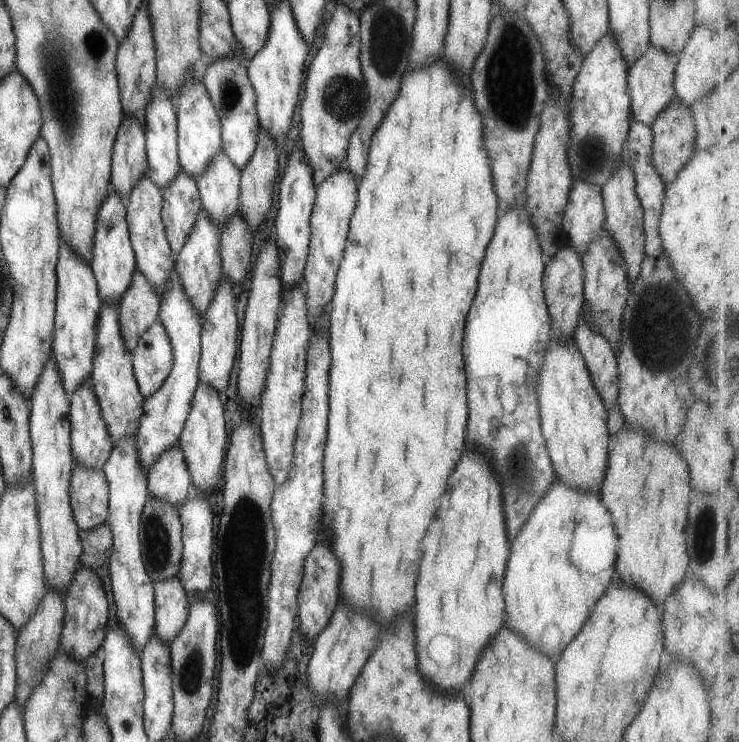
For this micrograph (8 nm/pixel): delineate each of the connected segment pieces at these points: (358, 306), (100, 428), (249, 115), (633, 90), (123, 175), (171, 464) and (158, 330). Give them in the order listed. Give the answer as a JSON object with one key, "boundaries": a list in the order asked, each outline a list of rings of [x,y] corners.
{"boundaries":[[[[434,58],[432,64],[424,64],[402,76],[400,92],[396,100],[388,106],[384,120],[380,122],[380,126],[376,128],[372,136],[368,164],[358,185],[357,198],[358,206],[354,209],[350,219],[350,232],[346,238],[344,258],[336,272],[336,288],[334,288],[336,292],[329,307],[328,342],[330,342],[332,366],[328,372],[328,408],[330,410],[323,462],[324,470],[326,470],[324,474],[326,492],[324,492],[321,508],[323,513],[326,510],[328,514],[326,514],[326,520],[322,517],[321,521],[330,524],[332,528],[330,532],[334,532],[332,550],[340,556],[340,562],[342,562],[342,596],[346,596],[346,600],[352,606],[376,610],[380,614],[380,622],[388,622],[396,614],[404,612],[408,604],[414,600],[414,582],[418,574],[418,562],[420,562],[420,540],[434,514],[436,500],[440,500],[446,488],[446,478],[450,476],[452,468],[456,466],[456,460],[460,458],[462,448],[466,446],[464,430],[468,424],[468,400],[466,400],[468,388],[466,388],[464,358],[462,358],[462,338],[464,338],[466,314],[468,314],[472,298],[476,296],[476,282],[478,282],[478,272],[480,272],[480,264],[484,258],[484,250],[488,246],[488,240],[492,238],[494,224],[498,218],[498,198],[494,192],[490,158],[488,158],[488,150],[484,144],[484,124],[474,104],[472,86],[464,84],[460,76],[456,74],[456,70],[444,58]]],[[[89,380],[80,383],[80,388],[69,397],[69,412],[71,426],[71,447],[74,462],[82,464],[84,468],[92,468],[92,470],[102,470],[102,466],[106,464],[113,442],[108,434],[108,426],[102,418],[102,410],[98,404],[98,398],[94,394],[94,387]]],[[[236,45],[232,56],[228,56],[224,60],[216,60],[208,65],[204,80],[202,80],[218,116],[220,116],[221,149],[240,170],[250,162],[258,144],[258,134],[260,134],[260,123],[256,112],[256,94],[254,94],[254,88],[248,78],[248,72],[244,68],[247,62],[248,58],[244,56],[244,50],[240,48],[240,45]]],[[[649,44],[646,54],[630,68],[628,88],[631,104],[629,111],[632,121],[651,127],[654,118],[674,100],[674,80],[678,60],[679,54],[670,54],[662,48],[656,48],[656,46]]],[[[130,116],[123,117],[111,158],[111,186],[125,200],[147,173],[145,142],[145,129],[140,122]]],[[[179,445],[162,452],[148,468],[147,491],[150,496],[174,506],[182,506],[191,493],[190,471]]],[[[156,322],[140,336],[133,353],[136,382],[143,398],[150,398],[162,388],[174,364],[169,334],[161,322]]]]}

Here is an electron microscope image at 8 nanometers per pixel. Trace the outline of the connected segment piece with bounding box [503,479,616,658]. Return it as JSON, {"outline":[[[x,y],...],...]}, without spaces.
{"outline":[[[556,479],[548,492],[536,502],[534,510],[530,512],[528,520],[524,522],[522,530],[518,532],[516,540],[510,546],[510,558],[506,567],[503,578],[503,595],[506,600],[506,626],[510,626],[514,632],[518,632],[522,638],[526,638],[538,652],[550,656],[558,656],[563,650],[580,634],[580,630],[584,626],[584,622],[588,620],[588,616],[592,612],[592,608],[596,606],[598,598],[604,594],[608,585],[616,576],[615,564],[610,568],[598,572],[598,574],[590,574],[580,570],[578,566],[572,564],[570,560],[570,548],[572,548],[572,538],[574,538],[574,530],[578,528],[580,520],[594,520],[600,522],[602,526],[606,524],[614,524],[610,522],[610,514],[603,505],[600,493],[584,492],[584,490],[570,490],[566,484],[562,484]]]}

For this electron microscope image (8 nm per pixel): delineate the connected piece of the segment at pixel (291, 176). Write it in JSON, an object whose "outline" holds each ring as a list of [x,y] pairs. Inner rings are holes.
{"outline":[[[296,144],[287,156],[284,176],[279,178],[278,214],[274,220],[276,228],[276,246],[280,250],[280,280],[282,280],[282,298],[294,288],[304,284],[304,267],[310,246],[310,215],[315,203],[314,168],[306,160],[304,148]]]}

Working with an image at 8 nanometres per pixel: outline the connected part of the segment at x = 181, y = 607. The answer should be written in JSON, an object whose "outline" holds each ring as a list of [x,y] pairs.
{"outline":[[[177,576],[155,582],[154,588],[156,608],[153,633],[164,646],[170,646],[188,620],[188,594]]]}

